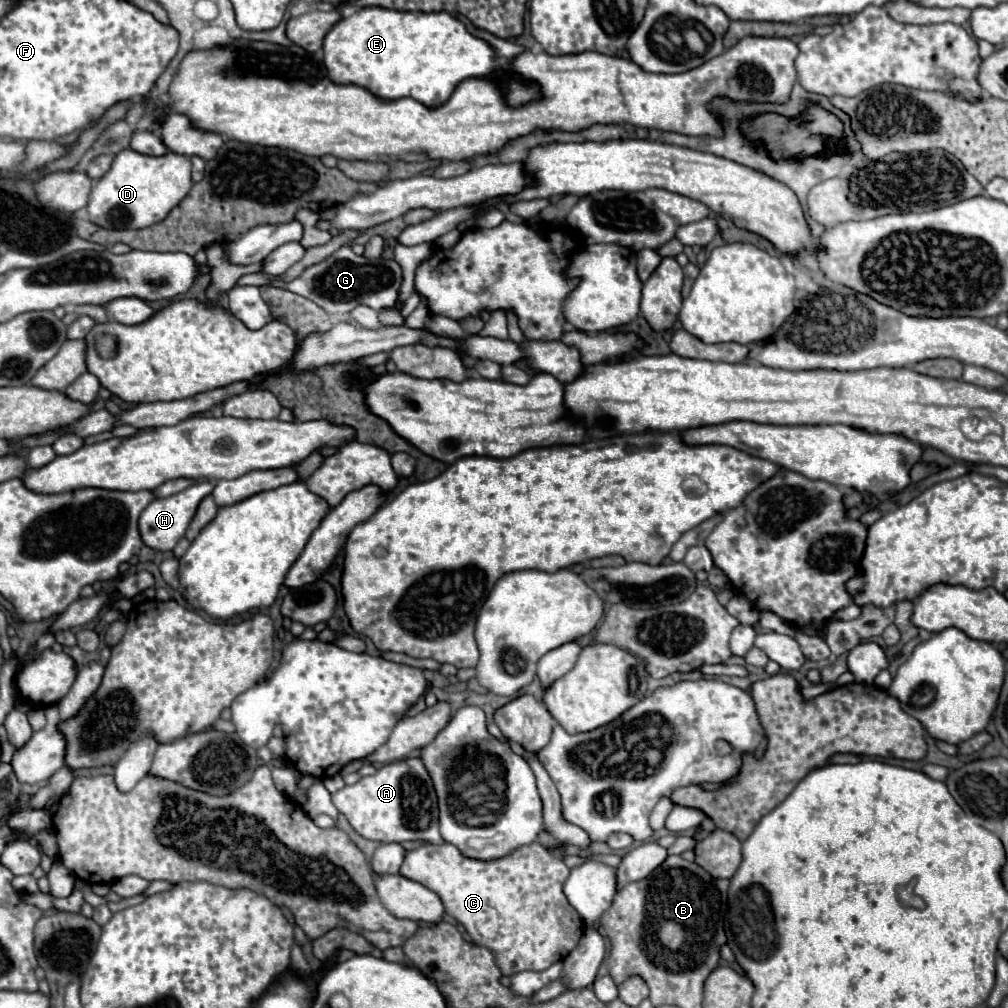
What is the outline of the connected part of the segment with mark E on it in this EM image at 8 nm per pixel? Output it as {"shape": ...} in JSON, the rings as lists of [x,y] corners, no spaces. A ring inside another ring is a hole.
{"shape":[[[362,8],[352,16],[342,18],[332,26],[332,30],[324,38],[324,64],[328,76],[334,84],[356,84],[372,92],[380,100],[398,100],[412,98],[426,108],[442,106],[454,92],[454,88],[466,78],[490,78],[496,82],[498,90],[504,92],[504,100],[508,106],[518,108],[532,100],[540,98],[540,86],[522,78],[516,72],[510,72],[506,64],[502,64],[492,50],[492,46],[472,36],[466,26],[448,12],[400,12],[388,8]]]}

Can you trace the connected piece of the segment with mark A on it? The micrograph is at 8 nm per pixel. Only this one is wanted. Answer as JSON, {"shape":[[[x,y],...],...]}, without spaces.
{"shape":[[[406,758],[382,766],[374,776],[362,776],[356,784],[344,786],[332,794],[332,802],[340,814],[348,818],[352,828],[378,842],[428,842],[442,844],[438,830],[438,802],[432,780],[420,758]]]}

